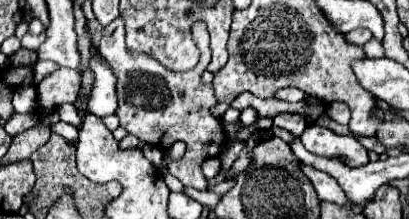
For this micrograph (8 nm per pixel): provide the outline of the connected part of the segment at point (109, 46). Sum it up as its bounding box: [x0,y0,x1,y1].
[100,18,230,190]

